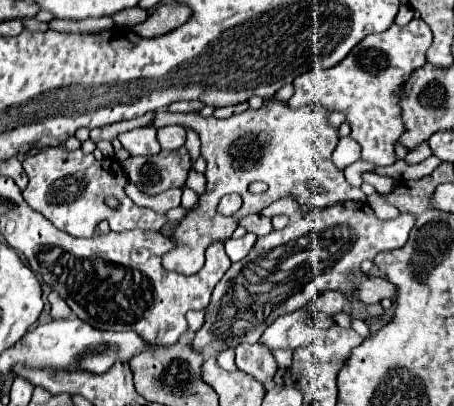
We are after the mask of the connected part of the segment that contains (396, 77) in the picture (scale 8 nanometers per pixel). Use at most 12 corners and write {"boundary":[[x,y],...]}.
{"boundary":[[420,18],[296,78],[288,104],[346,112],[362,160],[396,162],[400,98],[426,64]]}

